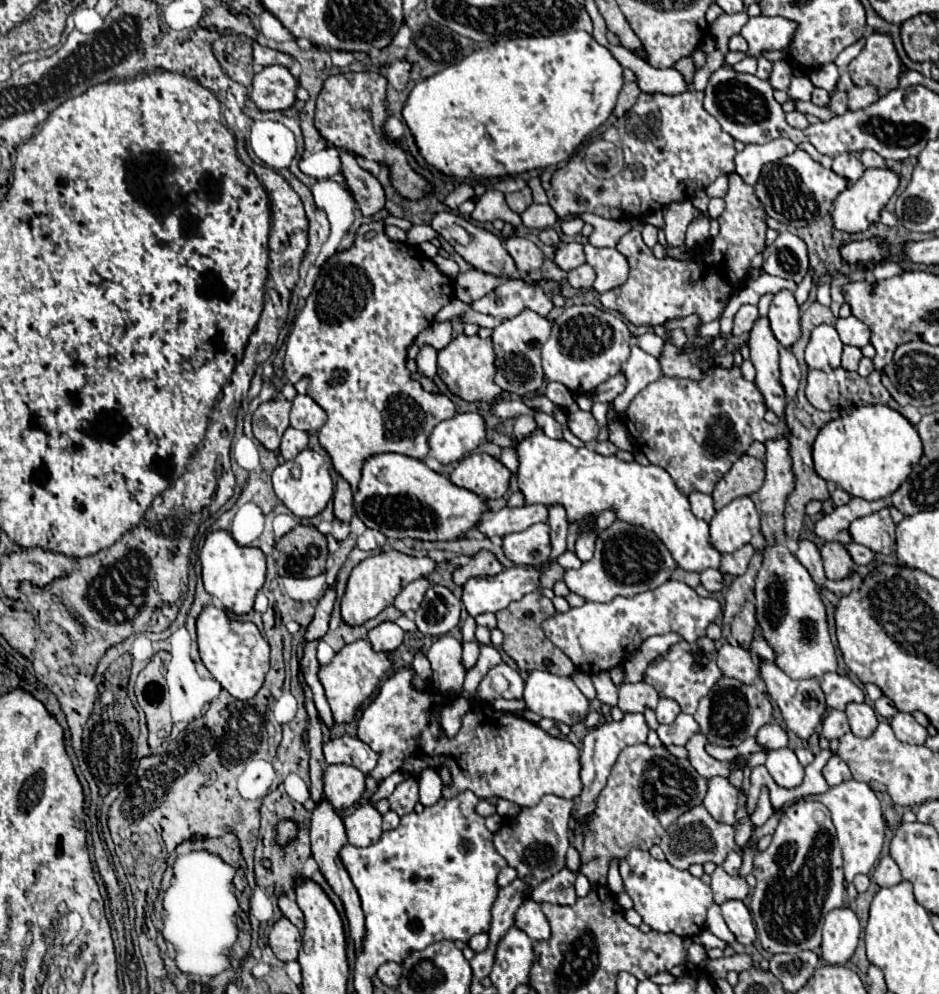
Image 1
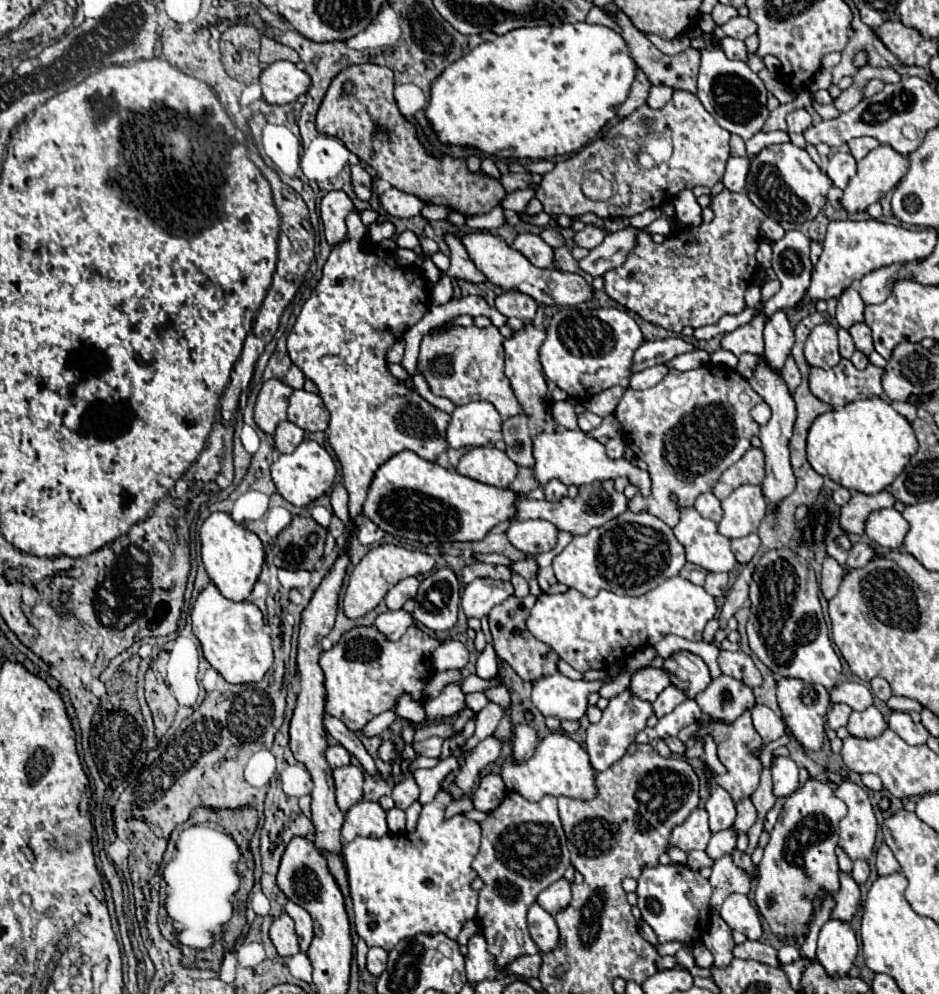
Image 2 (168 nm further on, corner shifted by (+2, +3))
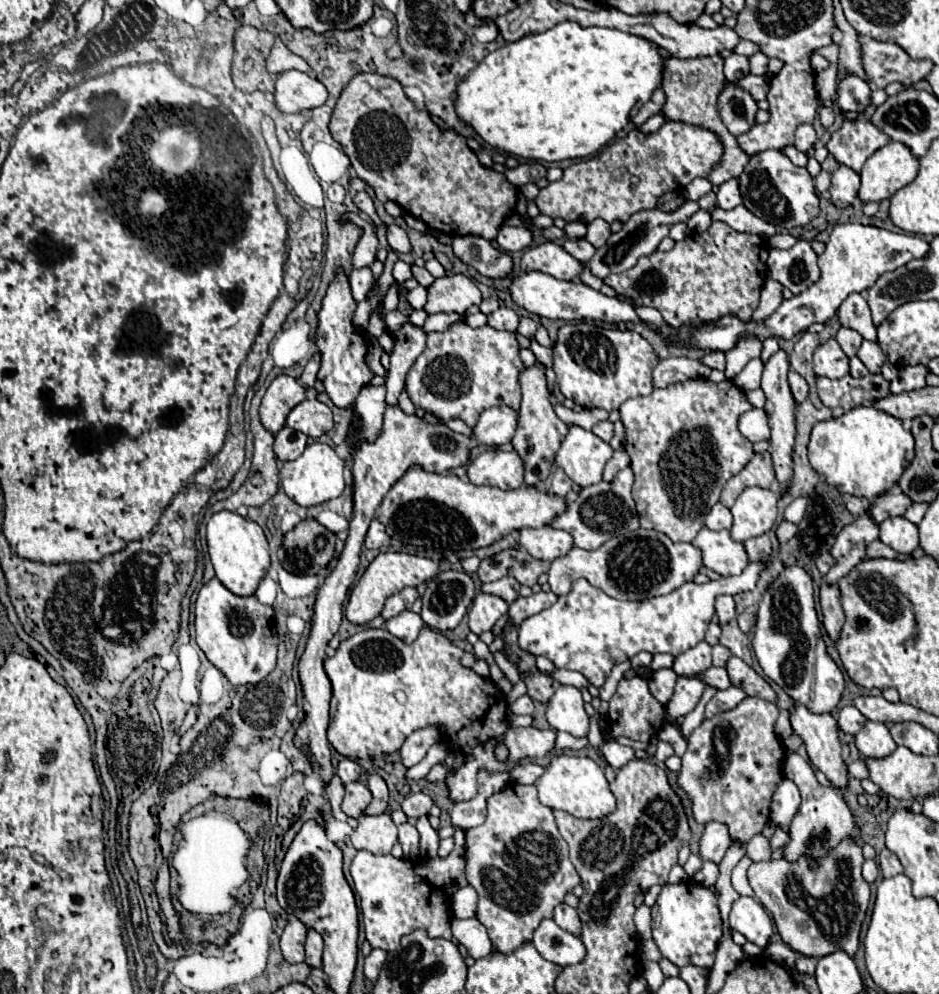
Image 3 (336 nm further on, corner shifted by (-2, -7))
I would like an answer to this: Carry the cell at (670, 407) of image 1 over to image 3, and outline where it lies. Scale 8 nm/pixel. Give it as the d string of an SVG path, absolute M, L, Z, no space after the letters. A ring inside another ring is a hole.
M705 378L655 388L649 396L621 404L619 412L627 430L625 450L635 474L633 500L641 528L663 532L673 542L691 542L697 536L707 512L719 502L725 482L753 458L751 442L743 440L735 424L747 408L753 406L731 380L715 384Z

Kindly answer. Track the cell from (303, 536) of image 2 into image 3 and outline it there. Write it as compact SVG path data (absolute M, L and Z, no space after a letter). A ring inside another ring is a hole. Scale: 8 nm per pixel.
M301 520L283 538L283 568L291 574L317 574L335 556L335 534L315 522Z

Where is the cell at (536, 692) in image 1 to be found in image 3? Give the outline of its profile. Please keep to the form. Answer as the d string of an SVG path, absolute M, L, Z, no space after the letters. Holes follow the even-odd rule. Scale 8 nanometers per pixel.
M561 686L547 704L547 722L575 738L589 734L589 716L583 708L581 692L575 686Z

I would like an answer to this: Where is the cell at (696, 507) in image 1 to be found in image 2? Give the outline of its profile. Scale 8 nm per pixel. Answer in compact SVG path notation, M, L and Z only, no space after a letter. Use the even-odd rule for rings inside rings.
M713 492L699 494L697 500L695 500L695 510L697 510L703 518L709 518L709 520L715 520L715 522L719 522L719 518L723 516L723 512L721 512L721 502L713 496Z

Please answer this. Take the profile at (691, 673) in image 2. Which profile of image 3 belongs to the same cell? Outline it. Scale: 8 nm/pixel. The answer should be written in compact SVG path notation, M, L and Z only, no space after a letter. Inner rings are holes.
M711 666L711 668L705 670L701 676L703 676L705 684L709 684L709 686L713 686L713 688L717 688L717 690L725 690L725 688L731 686L731 680L729 680L725 668L715 668L715 666Z

